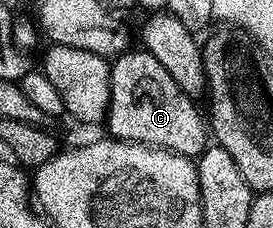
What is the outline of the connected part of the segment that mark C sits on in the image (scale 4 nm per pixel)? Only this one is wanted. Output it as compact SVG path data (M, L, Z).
M127 51L113 58L110 67L110 112L106 115L105 128L110 128L109 136L119 141L137 141L155 149L170 149L185 157L196 159L206 150L208 144L208 125L198 114L195 98L189 97L182 88L156 63L151 53Z

